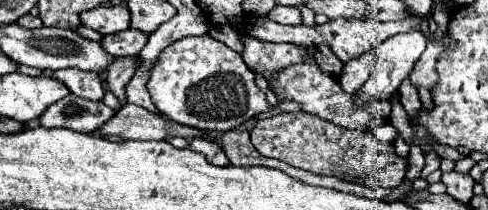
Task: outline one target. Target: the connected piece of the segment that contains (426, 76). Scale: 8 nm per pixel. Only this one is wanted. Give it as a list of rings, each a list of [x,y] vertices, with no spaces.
[[[428,39],[428,47],[422,53],[422,57],[416,61],[412,73],[410,73],[410,81],[414,87],[424,87],[424,89],[434,89],[438,83],[438,71],[436,71],[436,63],[438,57],[442,53],[442,45],[436,39]]]

